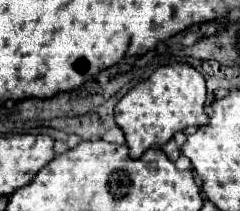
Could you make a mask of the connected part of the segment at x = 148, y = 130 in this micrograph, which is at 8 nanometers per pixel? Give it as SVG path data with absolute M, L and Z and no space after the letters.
M173 62L157 68L151 78L137 84L129 90L115 106L115 122L121 126L127 138L129 154L133 160L149 148L161 148L167 144L175 132L189 126L205 126L209 116L203 110L205 106L205 80L189 64Z

